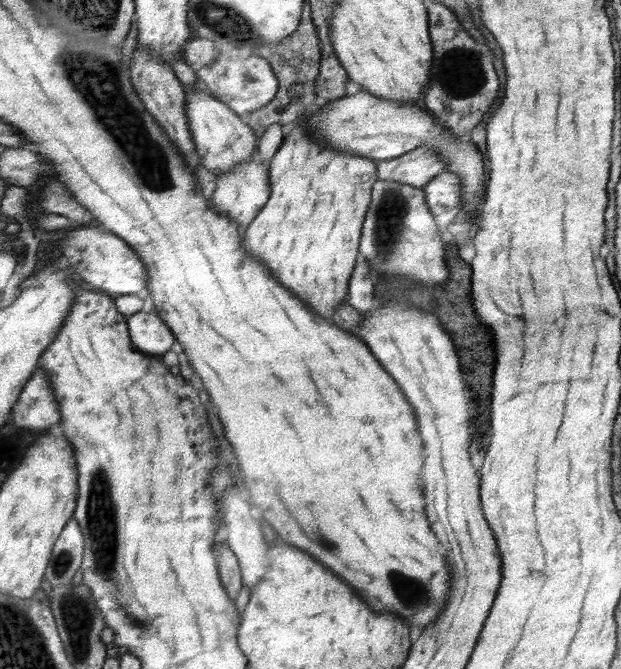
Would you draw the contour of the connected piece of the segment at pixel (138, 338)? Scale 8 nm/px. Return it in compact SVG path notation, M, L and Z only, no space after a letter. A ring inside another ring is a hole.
M154 309L136 312L127 325L130 341L143 354L161 357L173 348L174 336Z

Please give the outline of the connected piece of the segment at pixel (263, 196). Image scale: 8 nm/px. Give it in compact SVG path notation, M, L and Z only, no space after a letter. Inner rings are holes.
M254 149L254 153L246 159L236 163L232 169L220 174L216 188L211 195L210 202L216 205L220 211L226 212L228 217L234 219L240 230L246 230L256 217L260 209L266 204L270 196L269 167L264 167L264 159L260 157L259 150Z

